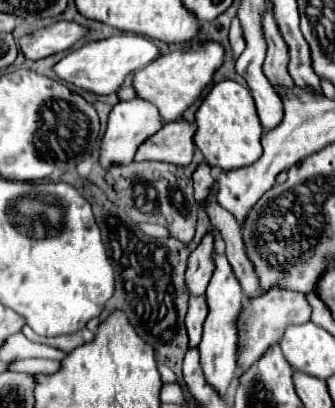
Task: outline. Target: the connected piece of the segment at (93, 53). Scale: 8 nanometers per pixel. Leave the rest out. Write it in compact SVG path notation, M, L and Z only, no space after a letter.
M117 35L117 37L103 39L103 41L87 43L79 49L71 51L67 57L63 57L59 63L55 63L53 71L61 81L71 83L79 89L91 91L95 95L109 95L109 93L115 93L123 85L123 81L129 73L143 69L157 55L159 55L159 49L151 41L147 41L145 37L141 37L141 35Z

